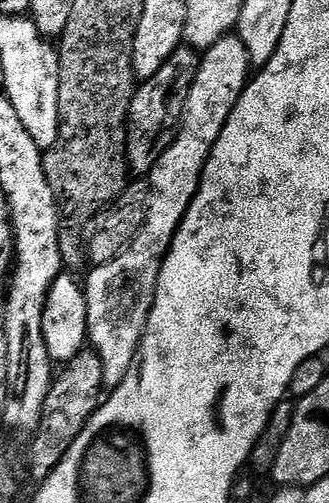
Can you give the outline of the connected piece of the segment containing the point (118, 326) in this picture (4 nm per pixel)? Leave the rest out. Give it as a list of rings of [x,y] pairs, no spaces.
[[[235,34],[219,38],[215,46],[200,53],[199,70],[187,94],[181,115],[181,129],[175,142],[155,162],[147,177],[149,202],[145,205],[145,220],[133,241],[111,262],[88,269],[89,277],[83,280],[87,302],[88,343],[97,352],[105,388],[112,390],[123,382],[127,370],[137,353],[145,333],[147,318],[155,302],[157,279],[171,242],[201,185],[201,175],[207,158],[227,122],[235,102],[243,94],[251,79],[251,61],[243,42]]]

